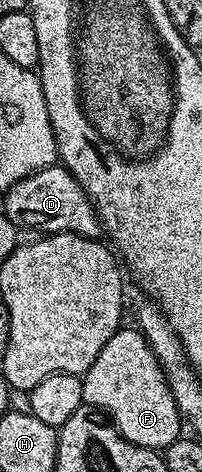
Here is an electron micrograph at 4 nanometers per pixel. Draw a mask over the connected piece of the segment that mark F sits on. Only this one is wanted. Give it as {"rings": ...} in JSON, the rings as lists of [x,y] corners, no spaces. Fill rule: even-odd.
{"rings":[[[120,328],[115,332],[112,340],[108,340],[108,344],[104,344],[104,348],[100,350],[100,356],[96,356],[96,360],[92,362],[92,368],[88,368],[86,373],[81,375],[82,401],[95,410],[101,410],[132,444],[164,452],[183,433],[184,419],[178,413],[176,400],[172,396],[172,388],[162,371],[162,365],[156,360],[146,338],[137,328],[126,329]]]}

